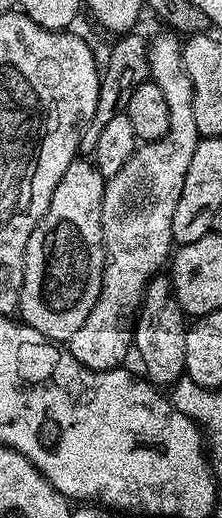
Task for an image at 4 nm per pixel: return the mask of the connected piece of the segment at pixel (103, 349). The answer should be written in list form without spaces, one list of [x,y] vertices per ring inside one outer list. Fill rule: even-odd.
[[[161,29],[149,44],[149,79],[165,94],[167,109],[171,112],[171,125],[159,141],[141,143],[132,157],[119,169],[119,173],[108,176],[101,206],[101,242],[105,244],[105,275],[101,278],[101,292],[83,325],[71,333],[67,341],[69,352],[87,369],[92,371],[110,371],[122,366],[125,358],[131,355],[131,320],[140,308],[141,298],[145,295],[145,286],[158,274],[161,266],[168,264],[175,244],[171,233],[171,217],[175,205],[179,205],[179,193],[183,193],[183,180],[187,178],[187,169],[191,166],[191,157],[199,134],[195,125],[194,100],[191,77],[183,63],[182,36],[169,29]]]

